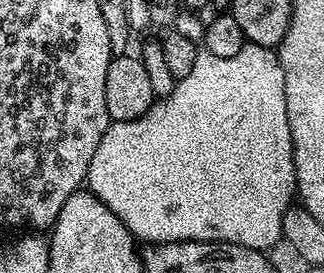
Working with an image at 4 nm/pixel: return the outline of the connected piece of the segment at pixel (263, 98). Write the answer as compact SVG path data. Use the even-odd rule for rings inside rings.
M248 42L242 47L240 52L235 53L231 57L214 56L207 52L197 53L193 70L186 77L179 79L176 87L170 93L163 95L159 100L153 101L151 108L145 114L138 116L134 120L112 122L109 125L108 130L102 136L102 144L98 144L98 152L94 152L94 160L90 160L86 186L94 196L98 196L98 200L102 200L102 204L106 204L106 208L110 208L110 212L114 212L114 216L118 216L118 220L122 220L122 224L126 224L126 228L132 233L132 237L144 244L155 244L157 242L229 242L230 244L242 244L246 248L254 248L255 250L263 250L265 252L271 251L271 246L281 245L283 239L282 218L287 213L289 207L293 205L297 192L296 169L294 168L294 144L290 136L290 116L286 116L286 80L282 72L279 53L273 47L259 46L253 42Z

